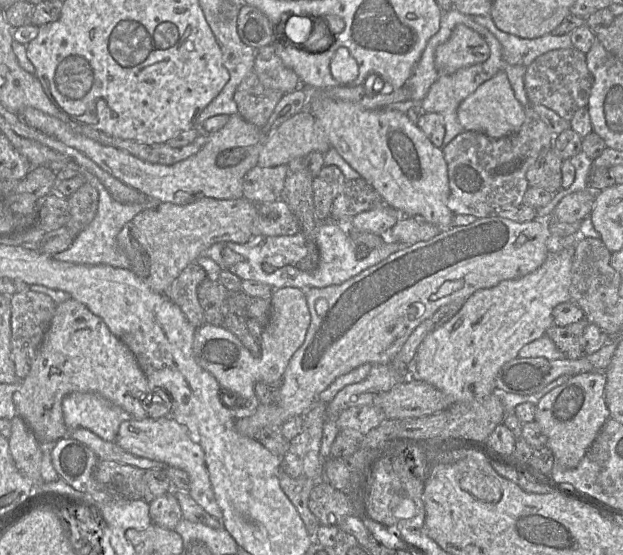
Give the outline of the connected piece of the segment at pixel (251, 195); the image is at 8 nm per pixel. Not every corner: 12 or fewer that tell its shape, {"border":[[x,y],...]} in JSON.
{"border":[[287,165],[252,168],[243,197],[255,204],[282,198]]}

